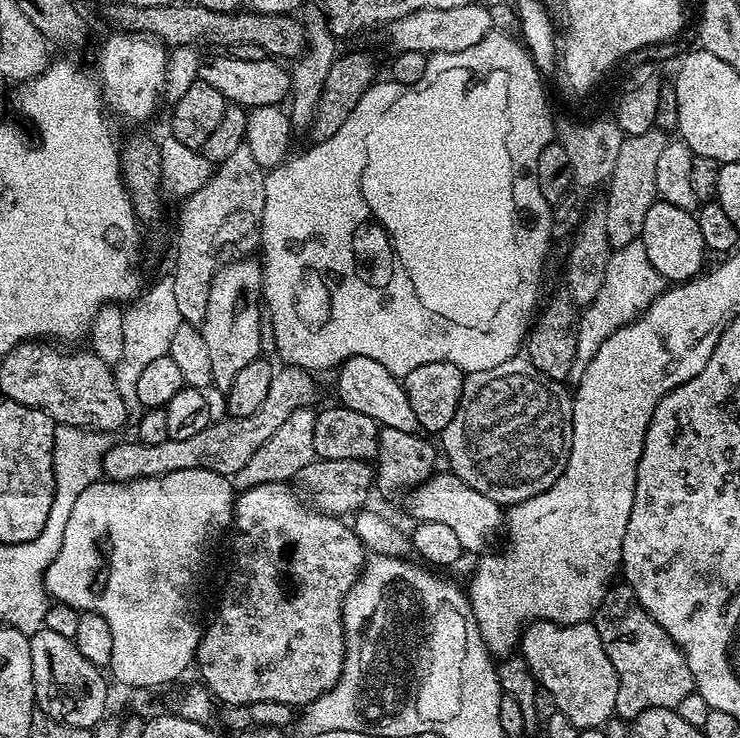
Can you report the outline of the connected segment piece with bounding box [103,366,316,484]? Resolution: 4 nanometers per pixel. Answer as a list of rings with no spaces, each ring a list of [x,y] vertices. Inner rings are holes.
[[[284,366],[281,369],[281,372],[280,369],[273,371],[270,390],[266,390],[266,398],[262,401],[262,406],[258,406],[258,410],[254,410],[254,414],[241,420],[235,418],[217,419],[208,424],[206,430],[201,430],[199,434],[193,434],[192,437],[181,440],[168,439],[166,442],[158,442],[158,446],[139,442],[133,442],[133,444],[113,443],[104,456],[103,475],[117,484],[126,484],[130,480],[141,480],[143,476],[174,474],[174,470],[214,470],[223,476],[235,477],[236,472],[242,470],[242,466],[246,466],[246,462],[250,462],[250,458],[254,458],[254,450],[258,450],[258,446],[262,446],[262,442],[266,442],[266,438],[270,438],[270,434],[274,434],[274,430],[278,430],[278,426],[282,426],[282,422],[286,422],[286,418],[290,418],[290,414],[294,414],[294,410],[315,405],[316,384],[312,381],[315,380],[313,373],[303,368],[291,366]]]

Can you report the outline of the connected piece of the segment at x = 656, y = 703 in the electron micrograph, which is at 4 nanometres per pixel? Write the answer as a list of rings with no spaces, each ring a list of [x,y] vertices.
[[[616,582],[608,589],[604,595],[604,600],[596,608],[594,623],[597,628],[598,637],[601,638],[602,649],[606,656],[613,663],[614,671],[618,678],[618,696],[615,715],[625,722],[631,722],[636,719],[638,714],[642,714],[651,708],[671,708],[675,710],[678,702],[686,698],[696,687],[694,678],[690,674],[690,666],[686,662],[684,653],[680,647],[646,614],[646,610],[636,601],[634,590],[623,582]]]

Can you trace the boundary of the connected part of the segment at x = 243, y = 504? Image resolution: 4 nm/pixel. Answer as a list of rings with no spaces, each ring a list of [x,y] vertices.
[[[287,483],[282,484],[263,484],[262,486],[256,486],[254,488],[247,488],[244,491],[241,491],[239,495],[235,497],[234,507],[232,510],[232,518],[234,521],[234,533],[236,532],[236,537],[232,540],[232,572],[236,576],[232,576],[228,580],[228,589],[224,592],[224,597],[220,600],[220,605],[216,608],[216,613],[212,616],[212,621],[209,624],[206,624],[206,627],[203,629],[200,645],[196,651],[196,658],[194,661],[195,671],[200,671],[199,679],[202,681],[205,688],[212,693],[213,697],[221,705],[227,706],[229,704],[253,704],[254,702],[282,702],[283,704],[289,704],[293,710],[303,709],[309,704],[313,704],[321,694],[324,692],[329,692],[329,690],[334,687],[338,682],[338,678],[342,672],[342,666],[344,665],[344,623],[342,622],[342,606],[344,605],[344,599],[346,594],[354,586],[356,577],[360,575],[365,563],[366,563],[366,552],[362,547],[361,542],[358,537],[356,537],[355,531],[351,527],[348,528],[344,525],[345,521],[343,519],[337,518],[335,516],[328,516],[325,512],[318,512],[315,508],[309,506],[299,495],[295,496],[291,492],[289,485]]]

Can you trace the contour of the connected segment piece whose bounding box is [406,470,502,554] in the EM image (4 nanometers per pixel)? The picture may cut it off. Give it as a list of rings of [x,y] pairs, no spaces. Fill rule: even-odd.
[[[440,470],[429,476],[427,482],[411,489],[407,493],[406,499],[408,499],[408,512],[413,516],[413,521],[444,523],[458,537],[458,542],[462,542],[464,551],[468,554],[471,552],[483,553],[488,535],[499,524],[500,527],[502,524],[501,505],[486,498],[486,494],[478,494],[478,490],[466,486],[466,482],[462,482],[462,478],[458,478],[456,473],[451,470]]]

